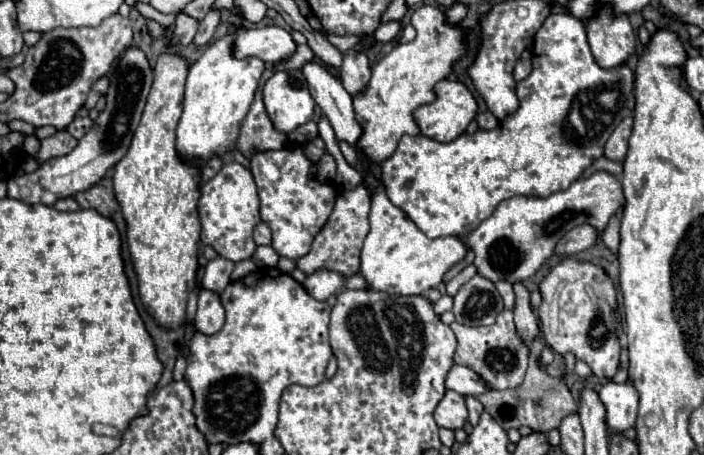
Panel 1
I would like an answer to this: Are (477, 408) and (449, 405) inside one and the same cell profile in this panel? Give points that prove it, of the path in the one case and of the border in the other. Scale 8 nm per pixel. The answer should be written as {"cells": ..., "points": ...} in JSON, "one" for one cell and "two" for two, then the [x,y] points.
{"cells":"two","points":[[465,397],[465,405],[467,406],[468,411],[468,421]]}

